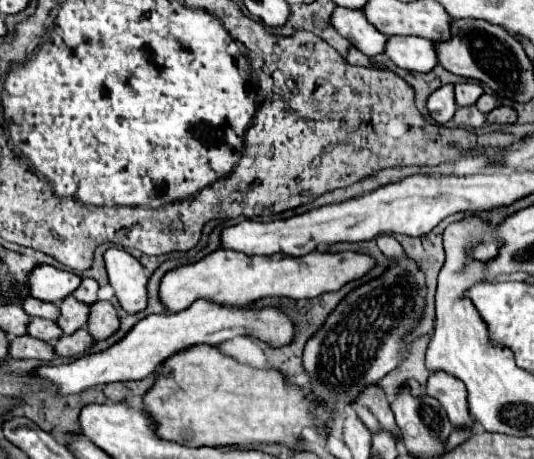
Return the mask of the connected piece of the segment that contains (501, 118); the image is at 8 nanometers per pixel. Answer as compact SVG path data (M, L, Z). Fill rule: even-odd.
M498 107L488 113L486 123L516 123L516 111L510 107Z

